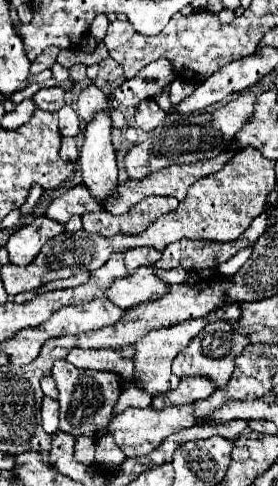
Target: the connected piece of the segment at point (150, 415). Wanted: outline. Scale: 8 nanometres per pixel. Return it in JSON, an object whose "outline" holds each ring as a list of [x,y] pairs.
{"outline":[[[191,405],[167,407],[167,409],[161,409],[161,411],[155,411],[151,407],[147,407],[147,409],[125,409],[121,413],[111,415],[111,421],[109,421],[105,435],[111,435],[117,443],[117,447],[127,457],[139,457],[139,455],[147,455],[149,451],[153,451],[171,433],[177,433],[177,431],[191,427],[191,425],[197,425],[197,423],[203,423],[203,421],[193,417]]]}

